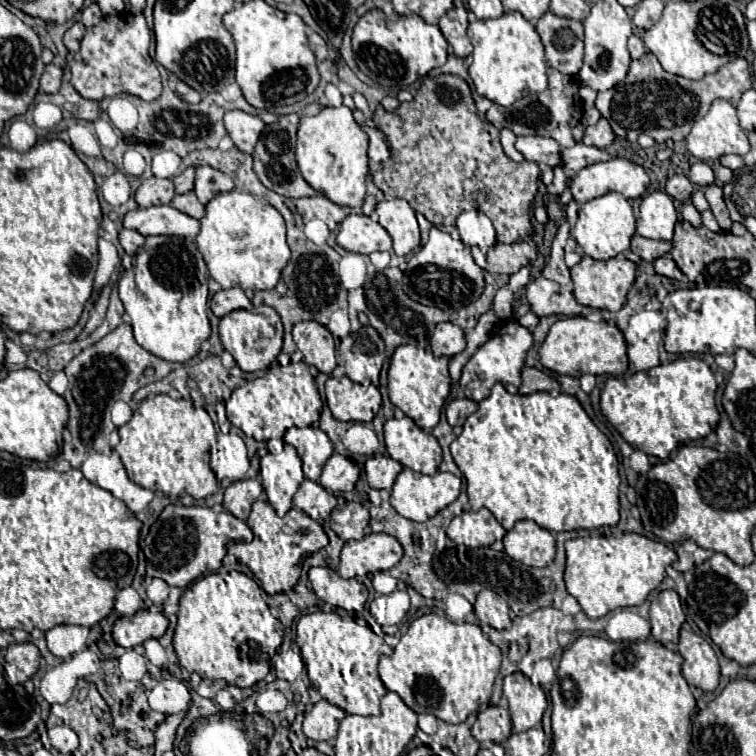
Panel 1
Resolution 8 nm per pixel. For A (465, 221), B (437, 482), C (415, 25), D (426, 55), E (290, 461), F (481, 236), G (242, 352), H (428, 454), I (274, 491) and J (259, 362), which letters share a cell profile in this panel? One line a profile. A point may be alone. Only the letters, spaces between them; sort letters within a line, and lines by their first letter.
A F
B
C D
E I
G J
H

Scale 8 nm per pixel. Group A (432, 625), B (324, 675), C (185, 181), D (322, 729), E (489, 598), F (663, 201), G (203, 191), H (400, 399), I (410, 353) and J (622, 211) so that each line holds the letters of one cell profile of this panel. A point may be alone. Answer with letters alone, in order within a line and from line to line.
A
B
C
D
E
F
G
H I
J

